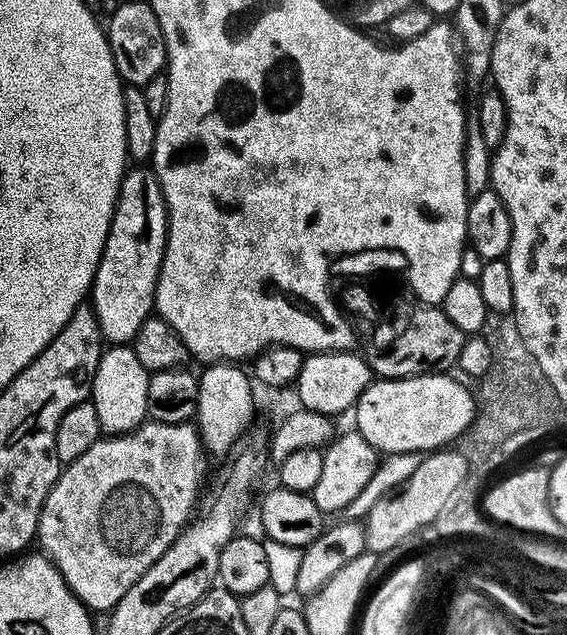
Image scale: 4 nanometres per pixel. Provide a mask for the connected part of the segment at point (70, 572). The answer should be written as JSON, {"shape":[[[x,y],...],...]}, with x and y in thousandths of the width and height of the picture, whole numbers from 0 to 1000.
{"shape":[[[259,663],[240,677],[228,679],[224,685],[198,685],[173,691],[169,701],[162,701],[162,707],[155,707],[155,713],[143,715],[141,720],[134,720],[134,726],[118,729],[108,737],[99,764],[92,764],[92,770],[78,789],[78,802],[71,802],[63,855],[65,860],[74,860],[69,861],[72,872],[93,883],[99,896],[113,909],[120,928],[127,928],[131,939],[153,959],[166,965],[171,962],[194,964],[208,951],[212,940],[219,940],[219,934],[226,934],[226,928],[233,928],[233,921],[240,921],[240,915],[247,915],[247,909],[254,909],[259,896],[307,857],[310,846],[344,809],[342,797],[349,792],[349,772],[354,770],[356,753],[363,748],[363,723],[367,724],[367,717],[356,701],[356,687],[349,683],[347,671],[340,665],[296,669],[295,666]]]}

